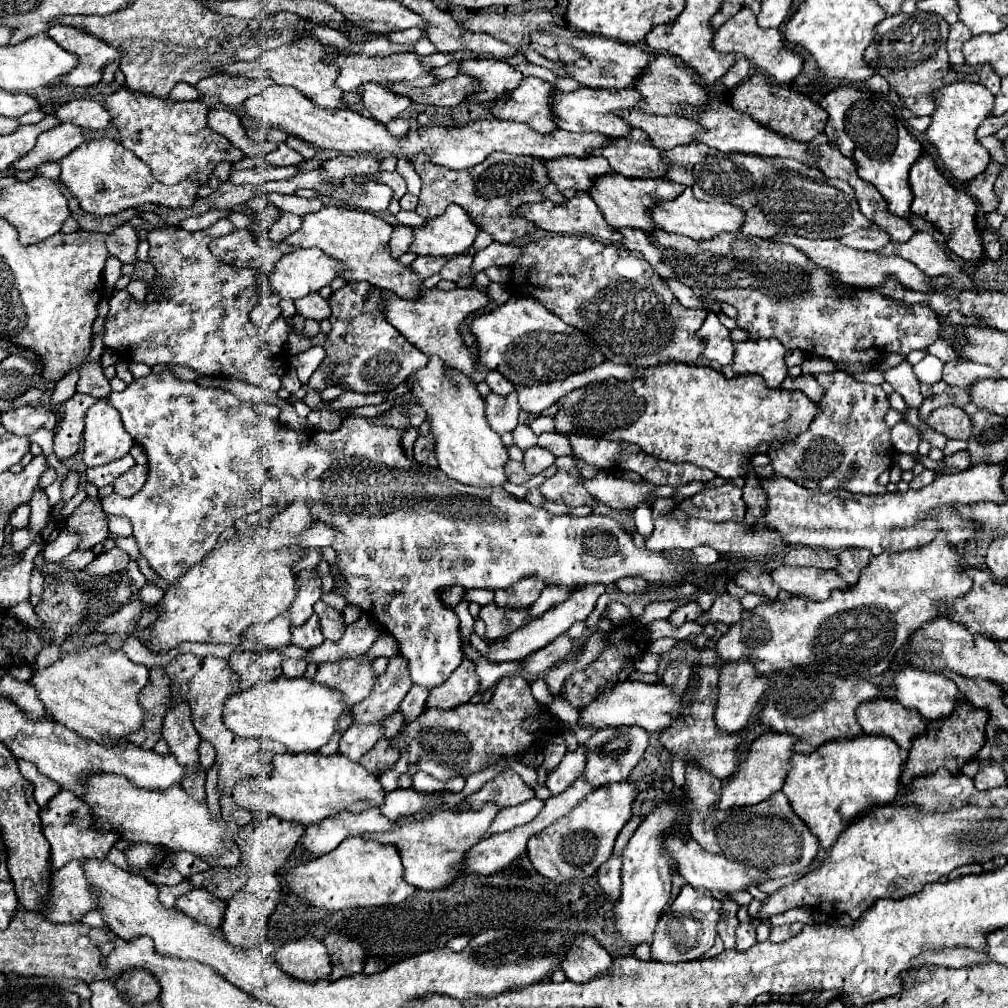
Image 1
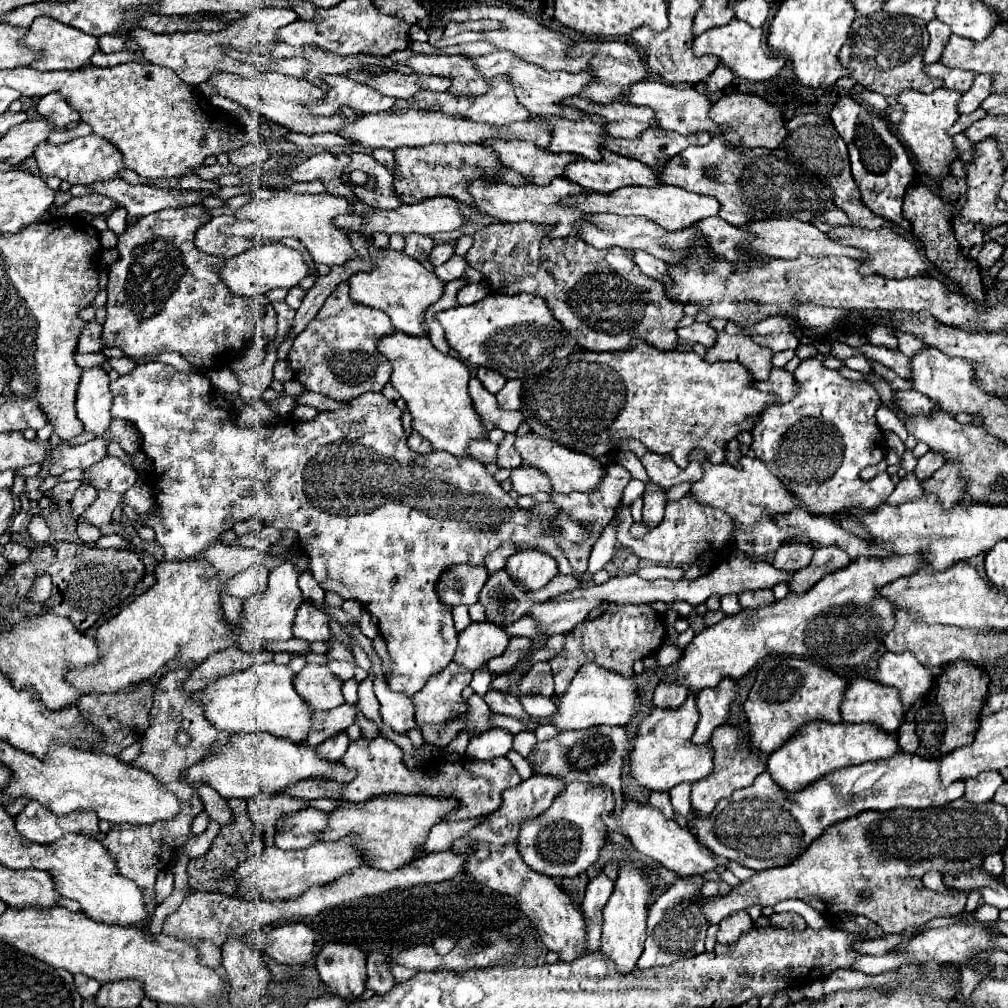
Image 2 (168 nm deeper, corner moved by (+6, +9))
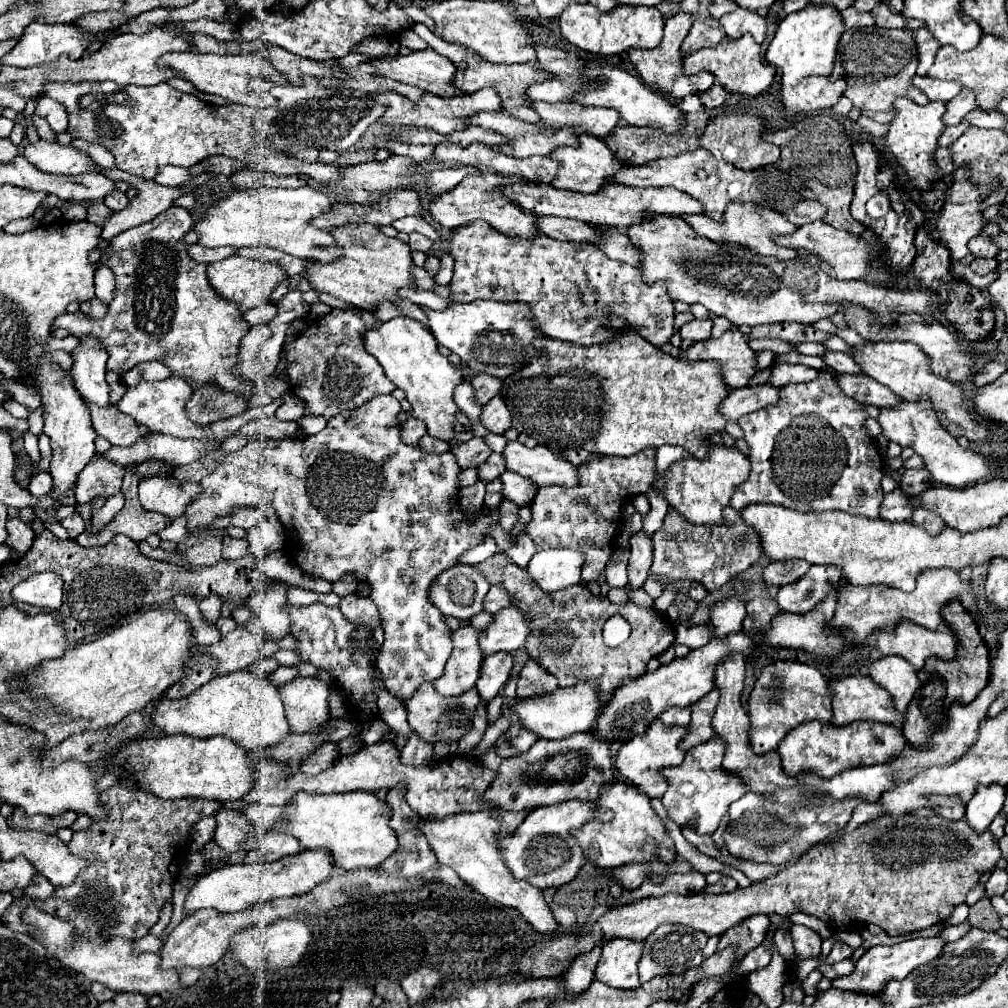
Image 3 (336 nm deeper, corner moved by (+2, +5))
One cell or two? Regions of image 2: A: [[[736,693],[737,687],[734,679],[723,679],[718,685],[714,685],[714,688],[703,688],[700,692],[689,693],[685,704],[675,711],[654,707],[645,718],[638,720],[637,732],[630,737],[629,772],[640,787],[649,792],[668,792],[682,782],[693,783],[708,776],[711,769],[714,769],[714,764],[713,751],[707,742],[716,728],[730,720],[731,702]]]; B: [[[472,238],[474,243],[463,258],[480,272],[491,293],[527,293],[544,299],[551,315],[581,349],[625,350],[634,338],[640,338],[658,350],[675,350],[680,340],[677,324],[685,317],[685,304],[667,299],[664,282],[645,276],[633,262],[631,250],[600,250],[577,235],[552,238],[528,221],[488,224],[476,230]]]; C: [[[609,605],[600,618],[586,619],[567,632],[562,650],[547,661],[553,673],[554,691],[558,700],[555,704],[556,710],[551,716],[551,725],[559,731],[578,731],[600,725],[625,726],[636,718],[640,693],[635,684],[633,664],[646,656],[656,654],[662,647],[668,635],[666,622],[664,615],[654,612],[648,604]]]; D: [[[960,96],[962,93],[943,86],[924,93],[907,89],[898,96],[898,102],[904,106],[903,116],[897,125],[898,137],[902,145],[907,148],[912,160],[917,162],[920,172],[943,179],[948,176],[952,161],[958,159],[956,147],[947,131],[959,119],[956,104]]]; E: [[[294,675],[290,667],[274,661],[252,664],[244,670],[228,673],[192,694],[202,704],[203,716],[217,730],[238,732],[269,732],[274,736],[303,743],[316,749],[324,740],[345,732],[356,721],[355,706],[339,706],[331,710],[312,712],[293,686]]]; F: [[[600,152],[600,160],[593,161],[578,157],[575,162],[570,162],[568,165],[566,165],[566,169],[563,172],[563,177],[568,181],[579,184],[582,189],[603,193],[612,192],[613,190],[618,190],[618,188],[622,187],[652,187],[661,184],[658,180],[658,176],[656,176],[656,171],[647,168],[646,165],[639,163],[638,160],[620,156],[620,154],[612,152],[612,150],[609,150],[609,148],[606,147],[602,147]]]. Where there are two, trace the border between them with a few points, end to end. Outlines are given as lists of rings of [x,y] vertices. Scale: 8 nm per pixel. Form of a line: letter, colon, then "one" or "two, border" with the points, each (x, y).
A: two, border (696, 693), (694, 706), (698, 712), (698, 718), (690, 739), (697, 744), (706, 743)
B: one
C: two, border (633, 675), (624, 676), (597, 663), (584, 663), (574, 673), (565, 689), (557, 695)
D: one
E: two, border (312, 712), (310, 714), (308, 732), (302, 740), (303, 742)
F: one

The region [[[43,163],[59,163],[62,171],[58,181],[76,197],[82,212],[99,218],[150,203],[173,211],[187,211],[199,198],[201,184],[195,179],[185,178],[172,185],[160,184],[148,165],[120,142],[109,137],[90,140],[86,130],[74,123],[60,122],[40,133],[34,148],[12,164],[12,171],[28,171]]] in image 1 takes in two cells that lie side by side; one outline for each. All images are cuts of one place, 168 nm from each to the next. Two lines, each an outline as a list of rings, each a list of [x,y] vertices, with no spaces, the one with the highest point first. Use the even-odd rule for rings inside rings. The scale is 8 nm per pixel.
[[[61,123],[43,131],[34,148],[12,164],[12,171],[28,171],[43,163],[59,163],[64,157],[90,140],[88,133],[74,123]]]
[[[109,137],[84,142],[59,164],[62,171],[58,181],[76,197],[82,212],[99,218],[115,216],[116,213],[150,203],[173,211],[187,211],[199,198],[201,184],[198,181],[185,178],[172,185],[160,184],[144,161]]]

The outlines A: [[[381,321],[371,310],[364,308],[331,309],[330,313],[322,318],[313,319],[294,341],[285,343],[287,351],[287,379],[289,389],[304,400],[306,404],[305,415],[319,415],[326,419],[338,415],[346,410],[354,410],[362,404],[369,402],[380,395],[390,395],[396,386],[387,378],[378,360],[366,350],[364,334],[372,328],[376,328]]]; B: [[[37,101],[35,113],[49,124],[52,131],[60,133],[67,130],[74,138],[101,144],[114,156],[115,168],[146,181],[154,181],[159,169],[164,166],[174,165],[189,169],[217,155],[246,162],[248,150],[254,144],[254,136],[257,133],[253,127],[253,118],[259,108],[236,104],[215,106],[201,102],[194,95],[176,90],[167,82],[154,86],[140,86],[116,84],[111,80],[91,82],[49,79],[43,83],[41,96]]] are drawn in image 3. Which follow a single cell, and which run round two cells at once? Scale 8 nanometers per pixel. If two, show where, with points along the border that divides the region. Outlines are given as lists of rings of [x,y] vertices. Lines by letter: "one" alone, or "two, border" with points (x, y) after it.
A: one
B: two, border (41, 95), (44, 94), (52, 97), (64, 106), (68, 118), (67, 131)

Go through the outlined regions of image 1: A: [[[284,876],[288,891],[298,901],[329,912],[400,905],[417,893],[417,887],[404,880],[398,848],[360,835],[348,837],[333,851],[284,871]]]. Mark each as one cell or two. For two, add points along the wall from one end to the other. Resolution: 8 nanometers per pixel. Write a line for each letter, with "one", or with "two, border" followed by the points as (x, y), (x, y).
A: one

